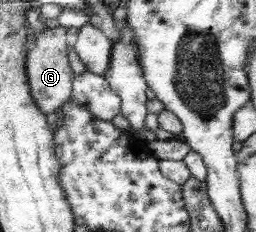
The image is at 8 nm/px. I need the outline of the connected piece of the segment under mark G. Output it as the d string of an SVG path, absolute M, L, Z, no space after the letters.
M62 26L47 28L42 32L32 33L32 47L28 47L28 55L26 56L26 74L30 89L32 90L34 101L37 106L42 110L42 113L54 113L58 107L62 107L68 99L70 93L73 93L73 78L76 76L70 64L68 63L68 43L67 38L69 35L66 28Z

